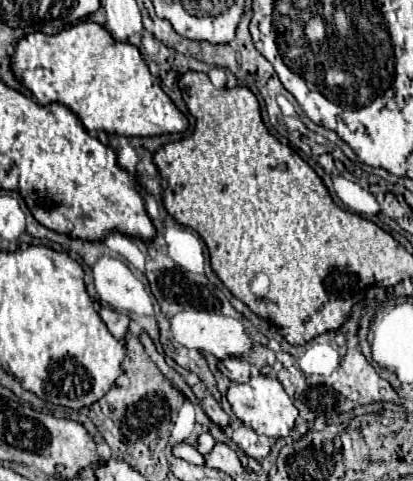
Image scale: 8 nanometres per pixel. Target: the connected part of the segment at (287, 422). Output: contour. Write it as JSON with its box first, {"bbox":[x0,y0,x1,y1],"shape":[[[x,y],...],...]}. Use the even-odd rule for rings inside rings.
{"bbox":[227,372,297,438],"shape":[[[259,372],[251,374],[249,382],[245,384],[231,384],[227,388],[227,400],[231,404],[233,414],[247,426],[251,426],[257,434],[263,434],[267,438],[287,438],[291,428],[295,426],[297,408],[285,394],[281,382],[271,376],[263,376]]]}

